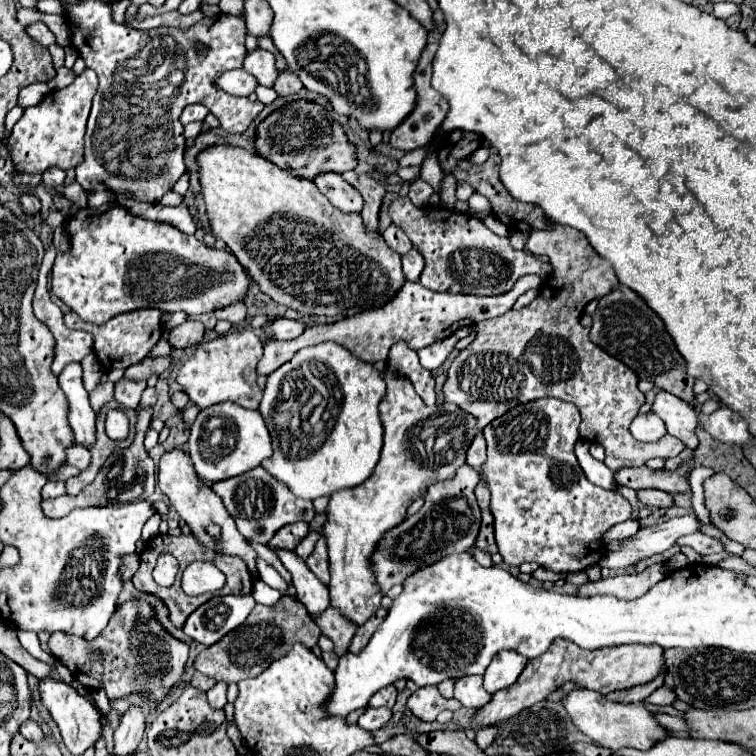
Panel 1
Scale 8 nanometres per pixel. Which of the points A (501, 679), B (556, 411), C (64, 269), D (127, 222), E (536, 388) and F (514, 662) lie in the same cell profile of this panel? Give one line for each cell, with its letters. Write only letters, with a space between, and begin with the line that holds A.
A F
B
C D
E

